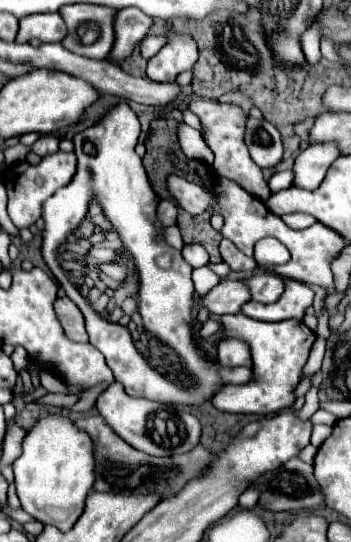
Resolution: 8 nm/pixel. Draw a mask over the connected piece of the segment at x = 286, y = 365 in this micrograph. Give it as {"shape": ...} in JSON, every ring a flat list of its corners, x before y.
{"shape":[[242,313,222,315,222,339,240,339,248,343,252,363,254,363,254,379,246,385,226,385,212,397,212,405,218,411,228,413,254,413,254,415,276,415,282,409,292,407,294,395,292,391,300,383,302,367,308,361,310,349,316,341,316,333,310,331,302,321,288,319,278,323,254,321]]}

